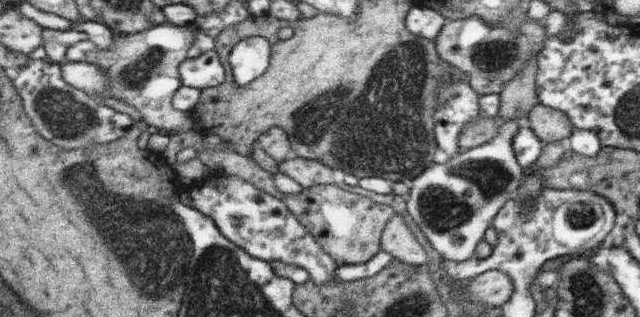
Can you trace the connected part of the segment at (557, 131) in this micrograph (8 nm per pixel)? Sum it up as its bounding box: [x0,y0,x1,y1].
[528,104,574,142]

